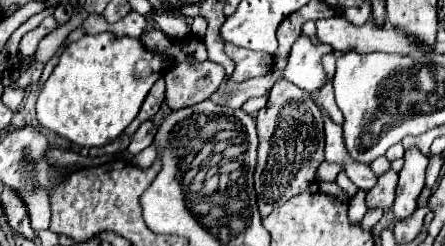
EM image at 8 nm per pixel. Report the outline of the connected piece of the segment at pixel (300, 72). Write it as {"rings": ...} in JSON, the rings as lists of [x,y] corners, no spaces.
{"rings":[[[299,34],[299,40],[295,40],[289,62],[281,74],[281,78],[287,78],[295,86],[313,92],[325,82],[325,72],[321,68],[321,56],[330,53],[332,47],[327,44],[313,46],[307,34]]]}

